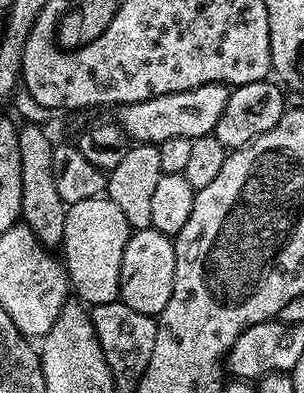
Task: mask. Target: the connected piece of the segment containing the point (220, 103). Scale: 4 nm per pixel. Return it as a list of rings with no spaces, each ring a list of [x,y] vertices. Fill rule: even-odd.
[[[209,82],[201,84],[192,90],[173,92],[165,96],[150,98],[144,102],[128,102],[122,107],[123,118],[121,124],[127,131],[128,139],[139,144],[158,144],[170,138],[200,138],[214,131],[217,120],[221,120],[221,114],[225,112],[225,106],[229,104],[232,87],[221,82]]]

